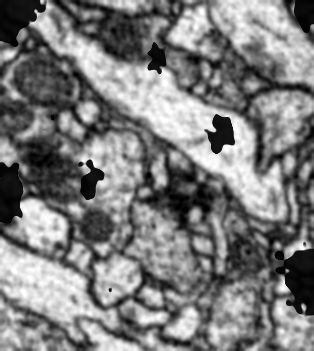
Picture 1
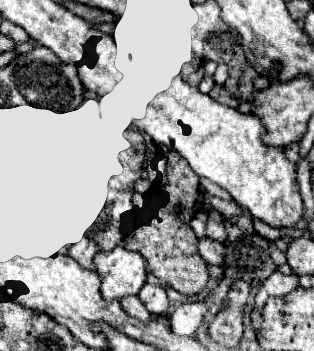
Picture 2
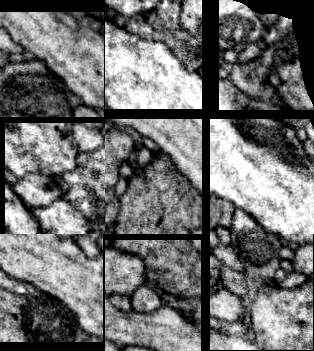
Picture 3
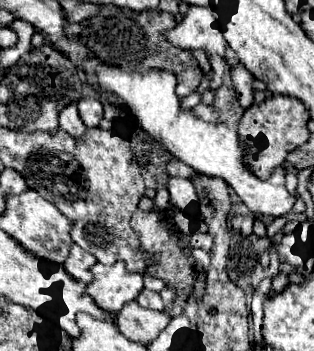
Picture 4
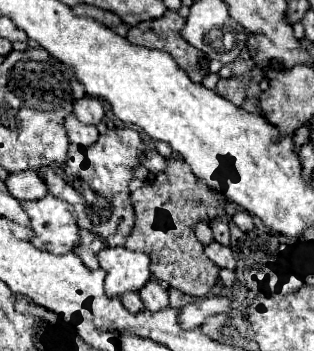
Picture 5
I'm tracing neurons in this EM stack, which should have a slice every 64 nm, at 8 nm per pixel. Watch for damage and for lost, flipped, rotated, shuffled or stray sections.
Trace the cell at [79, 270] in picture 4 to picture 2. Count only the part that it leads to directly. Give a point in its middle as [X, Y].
[84, 250]

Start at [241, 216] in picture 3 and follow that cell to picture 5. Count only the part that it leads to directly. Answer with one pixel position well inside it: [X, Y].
[242, 220]

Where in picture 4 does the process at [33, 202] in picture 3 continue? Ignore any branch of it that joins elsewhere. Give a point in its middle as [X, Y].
[13, 182]

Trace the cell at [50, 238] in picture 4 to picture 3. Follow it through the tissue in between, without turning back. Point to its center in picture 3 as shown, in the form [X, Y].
[61, 221]

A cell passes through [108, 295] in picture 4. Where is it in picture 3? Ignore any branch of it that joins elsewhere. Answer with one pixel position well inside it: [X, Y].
[122, 274]

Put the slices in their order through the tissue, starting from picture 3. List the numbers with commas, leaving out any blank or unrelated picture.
3, 5, 2, 1, 4

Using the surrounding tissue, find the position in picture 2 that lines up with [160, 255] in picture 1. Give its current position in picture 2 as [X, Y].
[159, 255]

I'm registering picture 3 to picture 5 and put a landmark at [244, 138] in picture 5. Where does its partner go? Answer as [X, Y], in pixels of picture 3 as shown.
[243, 139]

